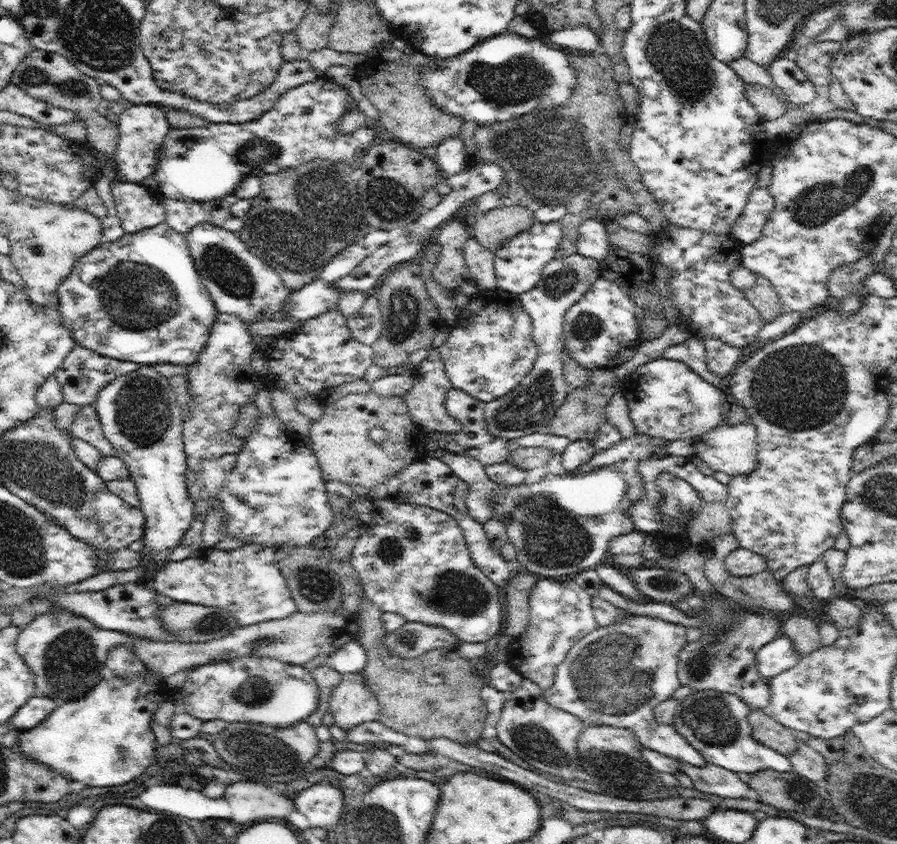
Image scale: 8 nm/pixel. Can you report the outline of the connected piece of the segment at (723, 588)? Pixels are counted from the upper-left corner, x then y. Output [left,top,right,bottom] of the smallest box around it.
[698,533,797,613]

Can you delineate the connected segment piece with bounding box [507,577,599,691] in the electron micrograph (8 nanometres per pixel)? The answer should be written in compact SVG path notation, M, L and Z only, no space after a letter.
M540 577L529 596L528 626L510 641L507 662L522 678L529 678L545 691L552 686L556 669L567 658L567 652L598 627L591 596L575 580L557 582L554 578Z

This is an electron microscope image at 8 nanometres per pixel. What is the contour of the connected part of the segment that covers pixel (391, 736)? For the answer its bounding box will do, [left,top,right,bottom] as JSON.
[345,721,408,745]

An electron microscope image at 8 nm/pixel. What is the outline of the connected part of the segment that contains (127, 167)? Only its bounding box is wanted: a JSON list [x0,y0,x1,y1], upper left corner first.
[114,102,171,183]

